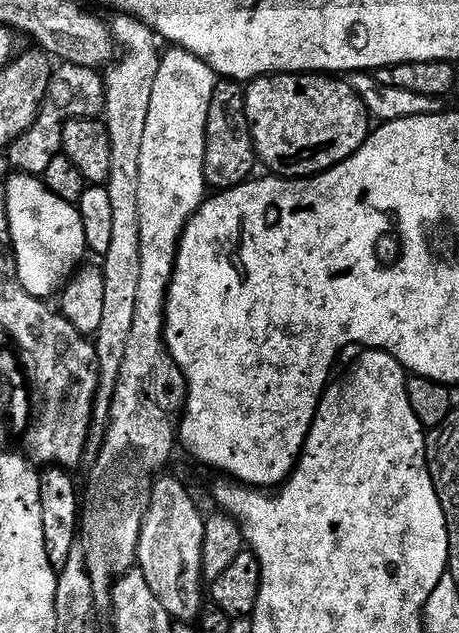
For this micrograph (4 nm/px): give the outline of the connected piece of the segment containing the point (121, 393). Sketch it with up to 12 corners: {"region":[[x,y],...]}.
{"region":[[162,52],[141,148],[141,278],[81,499],[95,599],[136,566],[187,378],[179,239],[209,191],[215,71]]}

